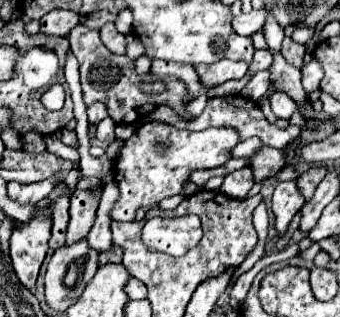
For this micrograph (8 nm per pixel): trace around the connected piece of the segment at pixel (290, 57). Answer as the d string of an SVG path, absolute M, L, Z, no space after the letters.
M285 37L283 41L283 49L281 49L281 55L295 67L303 67L303 57L305 57L305 47L303 45L297 45L291 41L291 37Z

